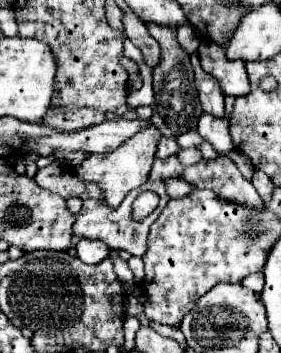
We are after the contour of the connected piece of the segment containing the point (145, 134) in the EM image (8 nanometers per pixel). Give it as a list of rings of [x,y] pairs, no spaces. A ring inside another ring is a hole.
[[[147,125],[145,129],[141,129],[139,133],[135,133],[133,137],[129,137],[129,141],[121,143],[113,153],[95,153],[89,155],[75,171],[81,179],[85,181],[95,181],[101,185],[101,189],[105,191],[105,199],[109,207],[117,207],[123,197],[145,183],[149,171],[151,171],[151,163],[155,159],[155,151],[157,151],[157,143],[163,137],[163,133],[155,127],[155,125]]]

